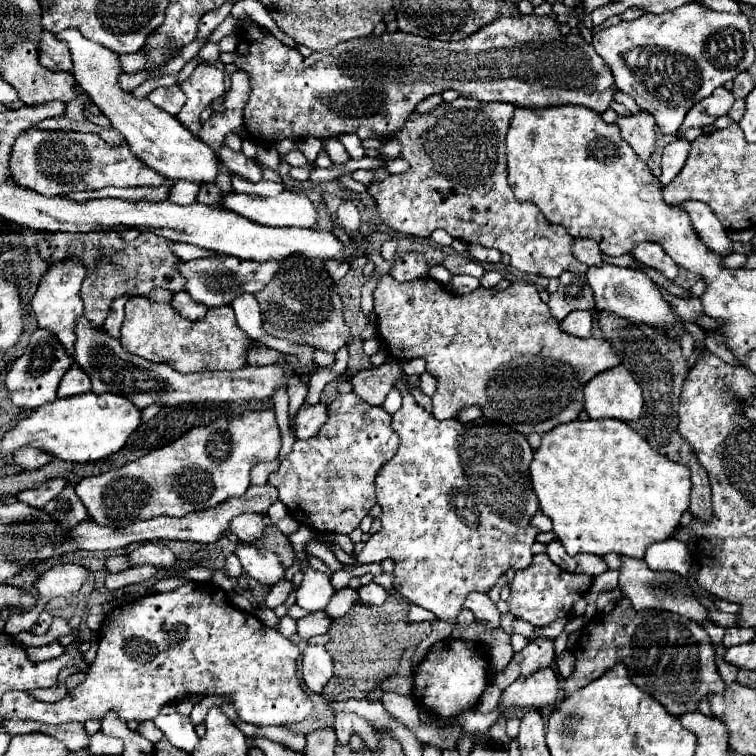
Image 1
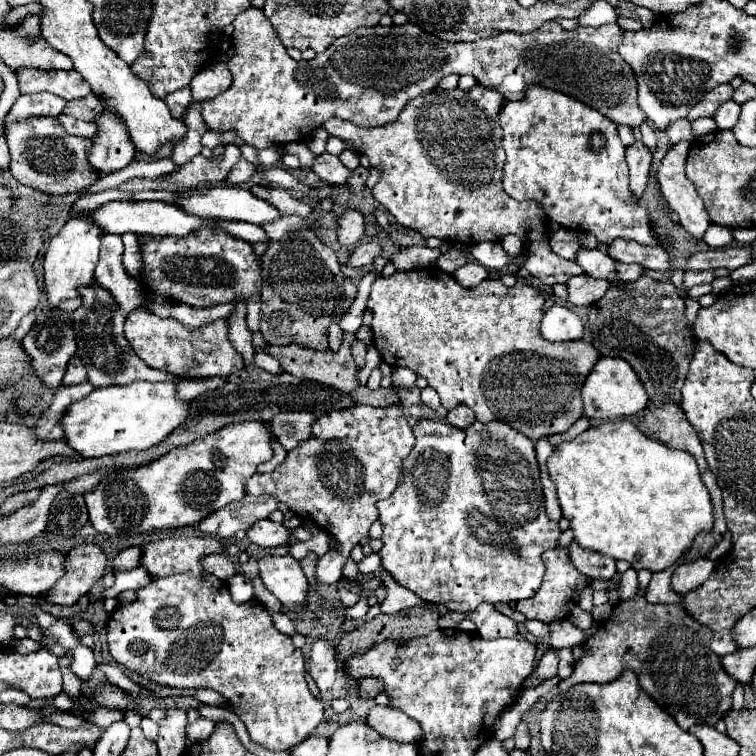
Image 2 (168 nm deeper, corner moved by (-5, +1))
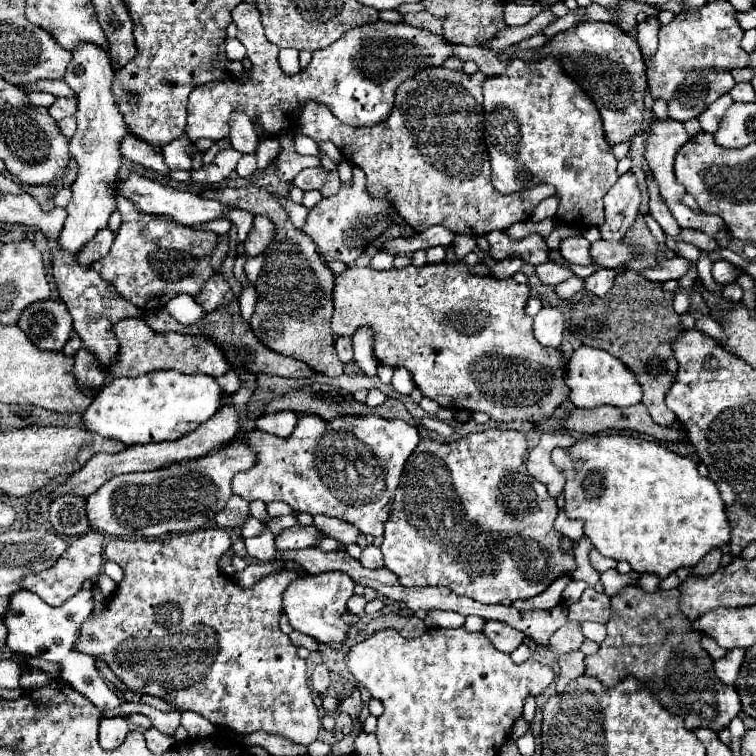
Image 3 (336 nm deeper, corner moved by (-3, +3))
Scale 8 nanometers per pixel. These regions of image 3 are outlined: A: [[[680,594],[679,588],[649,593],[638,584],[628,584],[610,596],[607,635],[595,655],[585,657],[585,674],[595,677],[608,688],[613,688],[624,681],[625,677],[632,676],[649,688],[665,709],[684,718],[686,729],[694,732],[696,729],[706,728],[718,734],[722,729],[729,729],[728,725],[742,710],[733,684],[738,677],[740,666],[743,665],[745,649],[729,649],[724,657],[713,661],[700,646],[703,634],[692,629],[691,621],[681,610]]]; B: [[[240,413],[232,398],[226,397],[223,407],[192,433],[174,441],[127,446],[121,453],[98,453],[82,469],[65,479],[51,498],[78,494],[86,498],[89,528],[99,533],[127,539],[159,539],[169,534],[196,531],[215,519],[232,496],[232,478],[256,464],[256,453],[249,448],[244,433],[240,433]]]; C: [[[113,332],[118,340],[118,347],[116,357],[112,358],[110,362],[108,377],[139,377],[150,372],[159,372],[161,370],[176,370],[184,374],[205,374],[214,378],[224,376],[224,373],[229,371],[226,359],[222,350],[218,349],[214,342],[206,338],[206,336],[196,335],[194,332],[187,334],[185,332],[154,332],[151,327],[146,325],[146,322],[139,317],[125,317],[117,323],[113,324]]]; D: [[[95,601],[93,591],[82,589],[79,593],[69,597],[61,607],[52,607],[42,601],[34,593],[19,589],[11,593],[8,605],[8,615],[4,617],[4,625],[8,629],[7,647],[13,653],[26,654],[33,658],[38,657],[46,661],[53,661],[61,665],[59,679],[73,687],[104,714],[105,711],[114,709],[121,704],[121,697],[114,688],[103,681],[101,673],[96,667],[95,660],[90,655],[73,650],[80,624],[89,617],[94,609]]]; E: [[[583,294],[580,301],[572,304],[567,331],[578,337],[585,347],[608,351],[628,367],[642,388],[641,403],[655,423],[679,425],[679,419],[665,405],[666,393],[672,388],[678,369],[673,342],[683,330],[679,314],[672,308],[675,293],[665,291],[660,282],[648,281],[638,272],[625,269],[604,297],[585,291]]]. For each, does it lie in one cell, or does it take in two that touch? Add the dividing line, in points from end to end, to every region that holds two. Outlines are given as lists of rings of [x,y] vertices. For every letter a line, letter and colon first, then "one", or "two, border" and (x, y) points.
A: two, border (714, 661), (712, 668), (715, 675), (725, 684), (732, 685)
B: two, border (240, 433), (205, 455), (176, 461), (154, 470), (118, 474), (86, 498)
C: one
D: one
E: one

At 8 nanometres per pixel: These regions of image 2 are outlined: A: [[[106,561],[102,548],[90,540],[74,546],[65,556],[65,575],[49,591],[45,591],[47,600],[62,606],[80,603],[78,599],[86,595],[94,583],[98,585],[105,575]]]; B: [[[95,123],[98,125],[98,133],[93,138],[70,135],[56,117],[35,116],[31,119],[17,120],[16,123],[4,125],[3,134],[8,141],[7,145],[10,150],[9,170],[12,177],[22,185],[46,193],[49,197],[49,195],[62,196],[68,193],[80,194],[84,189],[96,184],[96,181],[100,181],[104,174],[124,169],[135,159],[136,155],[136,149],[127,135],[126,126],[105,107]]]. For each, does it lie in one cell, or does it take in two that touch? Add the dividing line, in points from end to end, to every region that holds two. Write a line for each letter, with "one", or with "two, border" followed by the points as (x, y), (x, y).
A: one
B: two, border (93, 138), (88, 155), (89, 163), (95, 170), (103, 174)

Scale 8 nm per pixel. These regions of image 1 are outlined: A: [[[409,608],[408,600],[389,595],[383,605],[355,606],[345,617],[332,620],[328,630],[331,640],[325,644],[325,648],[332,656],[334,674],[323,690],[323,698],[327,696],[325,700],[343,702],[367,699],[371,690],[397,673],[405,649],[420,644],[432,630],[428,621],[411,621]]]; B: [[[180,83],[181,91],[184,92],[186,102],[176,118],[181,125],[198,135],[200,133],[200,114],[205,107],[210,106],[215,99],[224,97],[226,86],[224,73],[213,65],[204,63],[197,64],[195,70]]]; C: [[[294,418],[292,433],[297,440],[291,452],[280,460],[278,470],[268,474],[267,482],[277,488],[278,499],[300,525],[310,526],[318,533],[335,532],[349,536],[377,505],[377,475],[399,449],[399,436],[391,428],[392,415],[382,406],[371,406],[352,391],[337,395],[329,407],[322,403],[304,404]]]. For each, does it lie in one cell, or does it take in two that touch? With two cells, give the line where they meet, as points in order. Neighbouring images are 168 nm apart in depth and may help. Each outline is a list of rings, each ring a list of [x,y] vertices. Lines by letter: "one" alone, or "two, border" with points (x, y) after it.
A: one
B: one
C: two, border (328, 407), (325, 419), (317, 431), (306, 439), (297, 439)

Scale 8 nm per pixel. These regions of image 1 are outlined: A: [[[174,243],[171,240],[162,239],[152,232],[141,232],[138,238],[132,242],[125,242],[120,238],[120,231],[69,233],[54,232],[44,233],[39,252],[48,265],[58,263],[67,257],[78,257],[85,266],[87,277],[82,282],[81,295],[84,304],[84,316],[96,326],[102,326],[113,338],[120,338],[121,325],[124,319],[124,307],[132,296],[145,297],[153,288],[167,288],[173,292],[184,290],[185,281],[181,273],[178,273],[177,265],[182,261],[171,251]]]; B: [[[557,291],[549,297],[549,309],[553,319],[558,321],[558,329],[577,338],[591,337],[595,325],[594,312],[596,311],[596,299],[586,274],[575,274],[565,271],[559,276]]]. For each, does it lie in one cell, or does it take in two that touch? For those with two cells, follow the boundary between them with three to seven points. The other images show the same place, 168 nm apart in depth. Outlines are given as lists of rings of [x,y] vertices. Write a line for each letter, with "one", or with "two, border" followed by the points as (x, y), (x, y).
A: two, border (132, 295), (125, 292), (118, 296), (109, 305), (108, 313), (102, 325)
B: two, border (593, 313), (586, 309), (575, 309), (569, 311), (558, 321)

